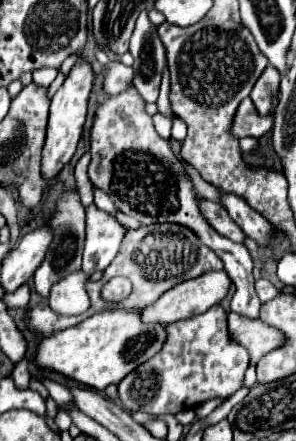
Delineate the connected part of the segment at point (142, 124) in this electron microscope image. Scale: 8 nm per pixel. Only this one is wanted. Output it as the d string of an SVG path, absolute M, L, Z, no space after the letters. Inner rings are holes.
M134 87L120 95L110 97L98 107L90 139L92 139L90 141L92 161L88 165L90 181L96 187L104 189L124 215L134 217L142 225L152 225L156 221L188 225L200 237L200 241L204 241L204 245L208 245L222 259L226 273L230 275L236 287L236 293L232 297L232 311L242 317L256 319L260 301L254 291L252 257L246 245L220 237L204 221L196 203L198 195L188 175L184 173L184 167L174 157L168 141L158 137L158 133L154 131L152 117L144 111L144 101Z

